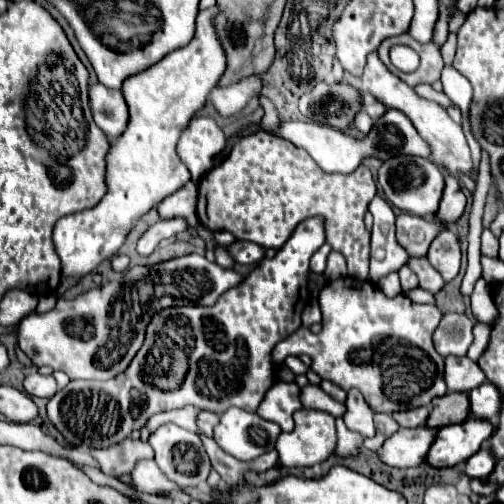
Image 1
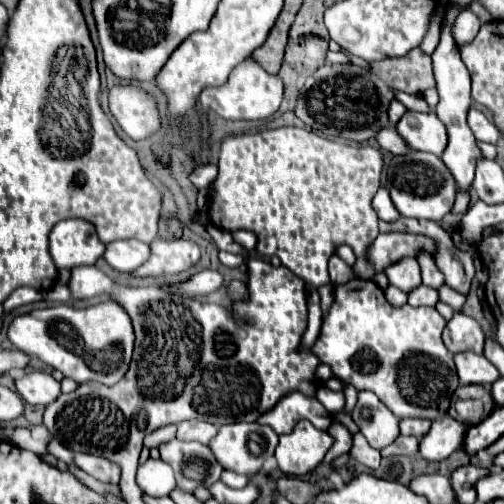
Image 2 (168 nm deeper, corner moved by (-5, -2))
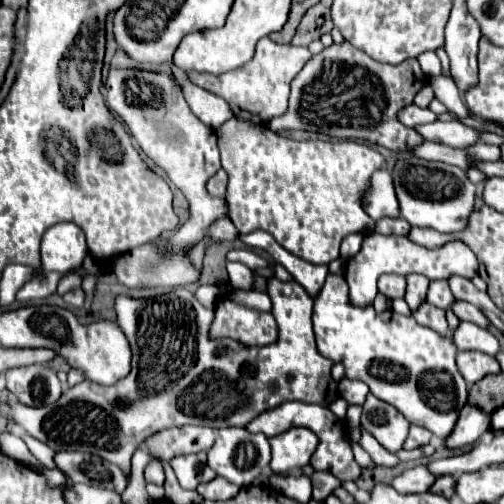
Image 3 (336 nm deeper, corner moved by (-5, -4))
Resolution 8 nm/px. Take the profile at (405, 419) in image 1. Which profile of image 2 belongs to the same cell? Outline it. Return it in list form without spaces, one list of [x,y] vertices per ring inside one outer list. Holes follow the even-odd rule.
[[[403,418],[399,422],[399,428],[401,428],[401,434],[411,434],[411,436],[425,436],[431,428],[431,422],[425,420],[425,418]]]

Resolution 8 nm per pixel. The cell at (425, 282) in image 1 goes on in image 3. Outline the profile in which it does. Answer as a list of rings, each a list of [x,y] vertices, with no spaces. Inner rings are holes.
[[[455,302],[451,310],[455,312],[455,316],[457,316],[459,320],[473,322],[473,324],[477,324],[477,326],[481,326],[481,328],[489,328],[489,326],[491,326],[491,322],[487,322],[487,318],[483,316],[483,312],[479,312],[479,308],[475,308],[475,306],[469,304],[469,302]]]

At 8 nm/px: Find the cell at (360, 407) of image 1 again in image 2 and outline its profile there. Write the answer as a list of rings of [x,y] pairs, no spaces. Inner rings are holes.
[[[367,390],[359,392],[359,400],[353,408],[353,422],[377,450],[389,446],[399,436],[399,418],[393,416],[373,392]]]

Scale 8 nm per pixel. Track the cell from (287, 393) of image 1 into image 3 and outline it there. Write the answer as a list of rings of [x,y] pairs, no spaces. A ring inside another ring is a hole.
[[[283,402],[277,408],[271,408],[259,416],[255,416],[255,420],[251,420],[251,424],[247,424],[249,432],[263,432],[267,438],[277,436],[281,432],[287,432],[289,428],[309,428],[319,438],[317,450],[313,452],[313,460],[311,460],[313,470],[331,472],[341,482],[357,480],[361,476],[363,468],[353,460],[351,442],[349,442],[349,436],[345,432],[347,426],[343,428],[343,422],[325,406],[305,404],[305,402]]]

